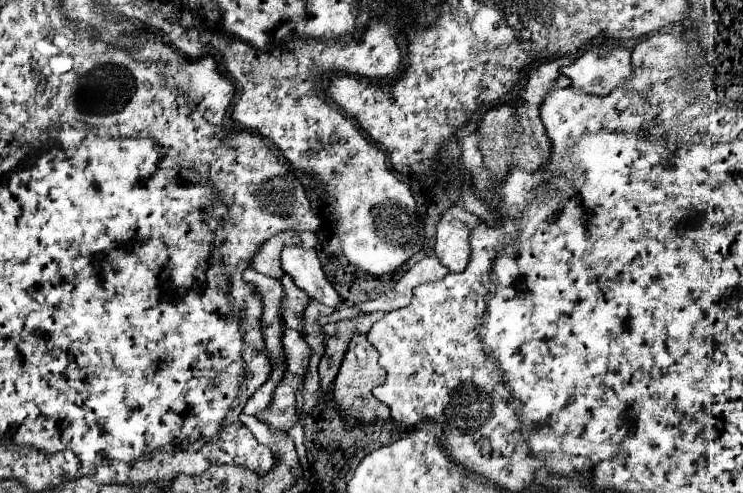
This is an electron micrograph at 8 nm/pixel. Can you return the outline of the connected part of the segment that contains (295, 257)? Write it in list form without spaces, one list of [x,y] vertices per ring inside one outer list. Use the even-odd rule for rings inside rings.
[[[289,245],[281,253],[281,263],[283,263],[283,271],[293,277],[295,285],[307,291],[315,301],[329,307],[339,305],[341,297],[339,293],[335,293],[335,287],[325,279],[325,273],[313,249]]]

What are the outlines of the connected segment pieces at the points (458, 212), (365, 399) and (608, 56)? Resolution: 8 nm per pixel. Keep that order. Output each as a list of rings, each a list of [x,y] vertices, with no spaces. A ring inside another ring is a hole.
[[[459,205],[445,211],[437,223],[435,255],[449,271],[459,273],[467,267],[471,257],[469,235],[477,223],[481,223],[481,219]]]
[[[355,335],[351,339],[349,351],[341,363],[341,369],[339,369],[339,375],[335,379],[335,387],[333,387],[335,401],[339,403],[339,409],[349,415],[347,425],[351,425],[351,421],[365,421],[367,423],[367,421],[373,421],[377,418],[384,421],[390,420],[389,407],[375,399],[371,393],[371,389],[375,385],[379,385],[383,381],[383,377],[386,377],[386,373],[379,365],[377,349],[367,341],[367,335]]]
[[[609,43],[597,45],[597,47],[591,47],[589,51],[585,51],[571,67],[563,67],[561,73],[571,79],[573,89],[579,89],[581,93],[587,93],[587,95],[603,97],[603,95],[609,95],[623,79],[629,77],[629,73],[631,73],[629,51],[619,45],[609,45]]]

